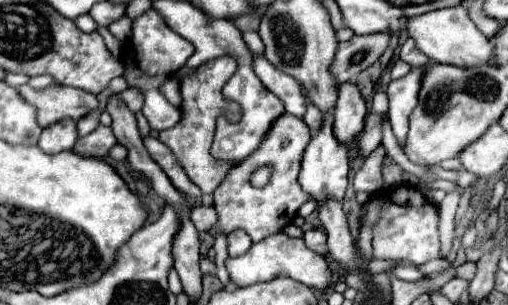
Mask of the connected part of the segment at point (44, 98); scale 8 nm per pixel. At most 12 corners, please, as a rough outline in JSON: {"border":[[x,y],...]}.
{"border":[[18,86],[42,128],[98,108],[80,88]]}

